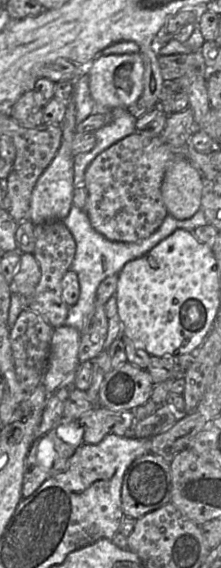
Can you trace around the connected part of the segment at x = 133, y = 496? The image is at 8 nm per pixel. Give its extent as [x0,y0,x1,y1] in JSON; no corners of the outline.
[121,453,170,520]

